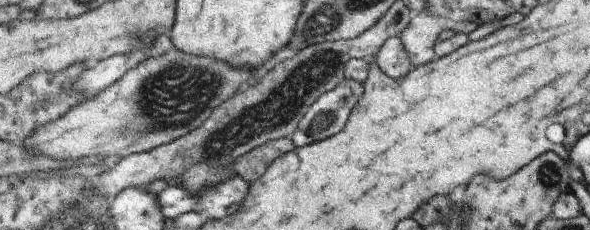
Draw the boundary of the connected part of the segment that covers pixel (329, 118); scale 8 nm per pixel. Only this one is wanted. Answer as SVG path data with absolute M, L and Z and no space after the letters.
M347 78L335 89L321 95L301 119L296 133L291 137L295 147L310 146L343 131L365 90L364 83Z

